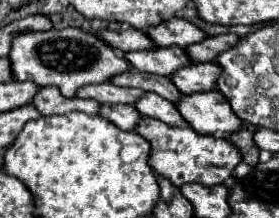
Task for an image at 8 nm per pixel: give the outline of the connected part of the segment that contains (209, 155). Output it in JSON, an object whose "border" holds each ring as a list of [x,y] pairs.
{"border":[[[141,117],[135,133],[139,133],[143,139],[151,143],[151,153],[149,153],[149,167],[173,181],[173,185],[181,187],[185,183],[201,183],[201,185],[219,185],[227,177],[231,177],[231,171],[235,165],[241,161],[241,153],[237,151],[235,145],[227,139],[213,139],[211,135],[197,135],[193,129],[187,127],[171,127],[163,121],[151,119],[151,117]]]}

